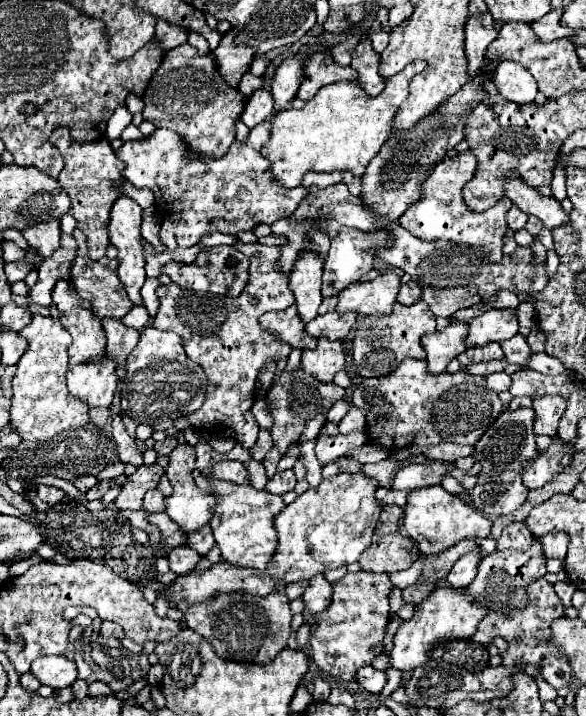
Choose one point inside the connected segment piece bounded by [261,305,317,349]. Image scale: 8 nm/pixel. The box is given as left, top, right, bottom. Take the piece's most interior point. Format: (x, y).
(287, 324)

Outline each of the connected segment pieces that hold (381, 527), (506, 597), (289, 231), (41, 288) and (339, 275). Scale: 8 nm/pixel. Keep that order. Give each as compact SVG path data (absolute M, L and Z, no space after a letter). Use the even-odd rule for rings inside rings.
M387 505L381 511L373 533L373 543L359 559L363 571L393 573L411 567L421 557L417 545L399 533L397 521L401 515L403 509L397 505Z
M533 537L533 545L527 551L505 549L505 551L497 551L493 555L487 555L479 563L477 577L467 587L467 593L471 597L475 597L475 601L483 601L489 607L497 607L499 613L509 613L513 607L525 605L525 587L531 579L539 579L547 573L545 563L547 563L547 557L543 553L539 537Z
M289 217L279 219L273 223L273 233L281 233L289 237L289 243L281 247L281 253L283 253L281 269L285 269L285 273L291 273L295 265L293 261L297 261L303 249L315 249L323 257L327 255L329 237L323 233L323 229L315 229L315 221L299 223L299 221L291 221Z
M63 233L59 249L49 259L45 257L37 269L39 279L37 279L35 287L31 289L31 297L35 303L39 303L43 307L47 307L51 303L51 291L53 291L57 279L61 279L61 277L69 279L75 257L77 257L77 241L73 235Z
M353 227L339 229L339 233L331 239L331 249L323 267L323 297L339 295L347 285L357 283L367 271L371 271L375 267L377 249L385 247L389 243L389 237L391 233L387 229L381 229L377 233L363 233Z

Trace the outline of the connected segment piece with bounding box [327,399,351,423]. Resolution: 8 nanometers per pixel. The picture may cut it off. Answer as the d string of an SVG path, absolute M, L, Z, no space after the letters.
M341 399L341 401L337 401L331 409L329 409L329 413L327 413L327 419L329 421L333 421L333 423L339 423L341 419L343 419L343 415L349 411L349 403L345 401L345 399Z

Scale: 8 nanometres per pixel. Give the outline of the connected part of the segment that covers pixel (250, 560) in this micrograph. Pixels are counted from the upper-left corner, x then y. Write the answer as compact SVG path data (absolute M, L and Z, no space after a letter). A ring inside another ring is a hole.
M199 475L195 481L201 489L207 489L219 497L219 507L215 507L211 529L215 535L215 543L221 549L221 559L241 567L265 569L277 549L277 531L273 525L273 517L285 507L285 503L281 505L281 495L259 491L253 485L209 481L209 477L205 475Z

